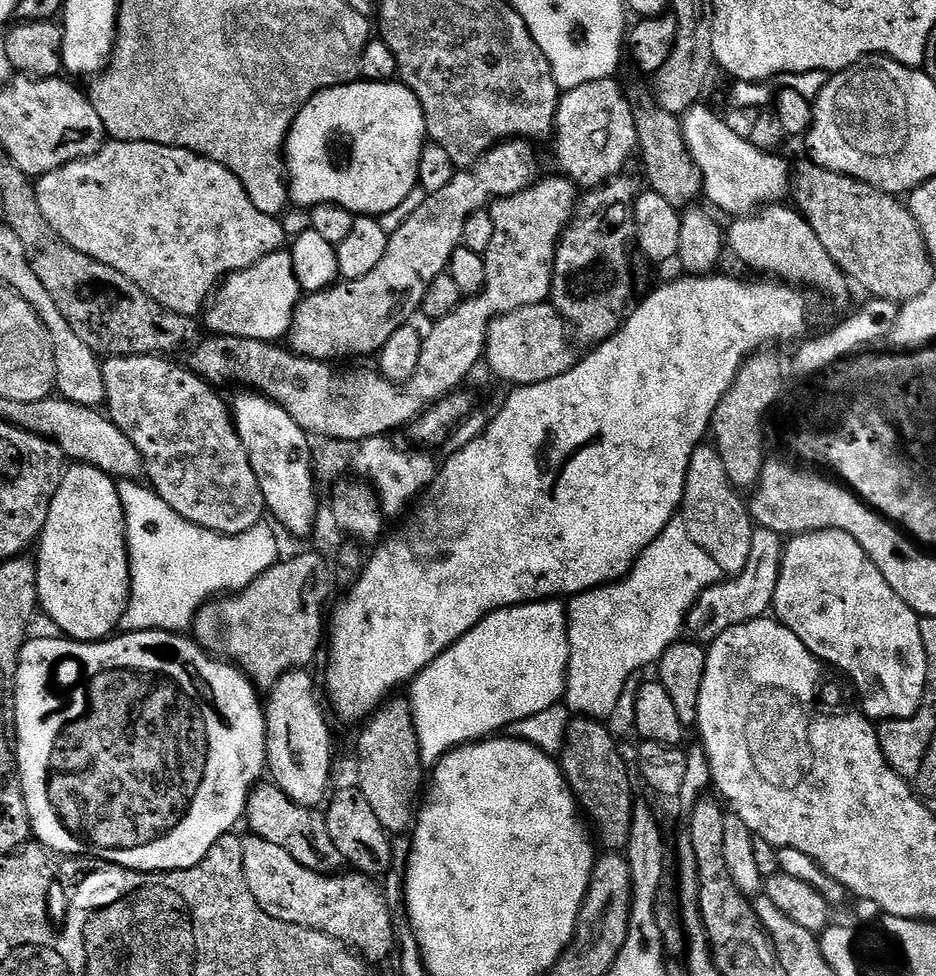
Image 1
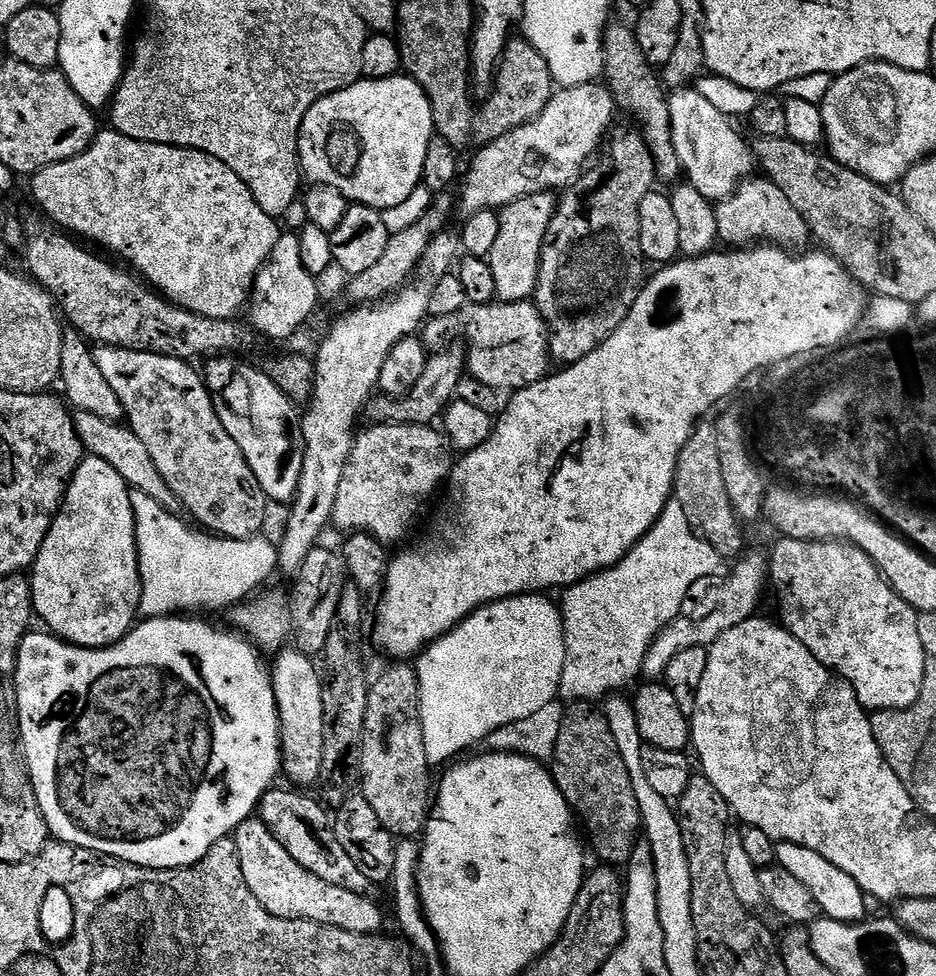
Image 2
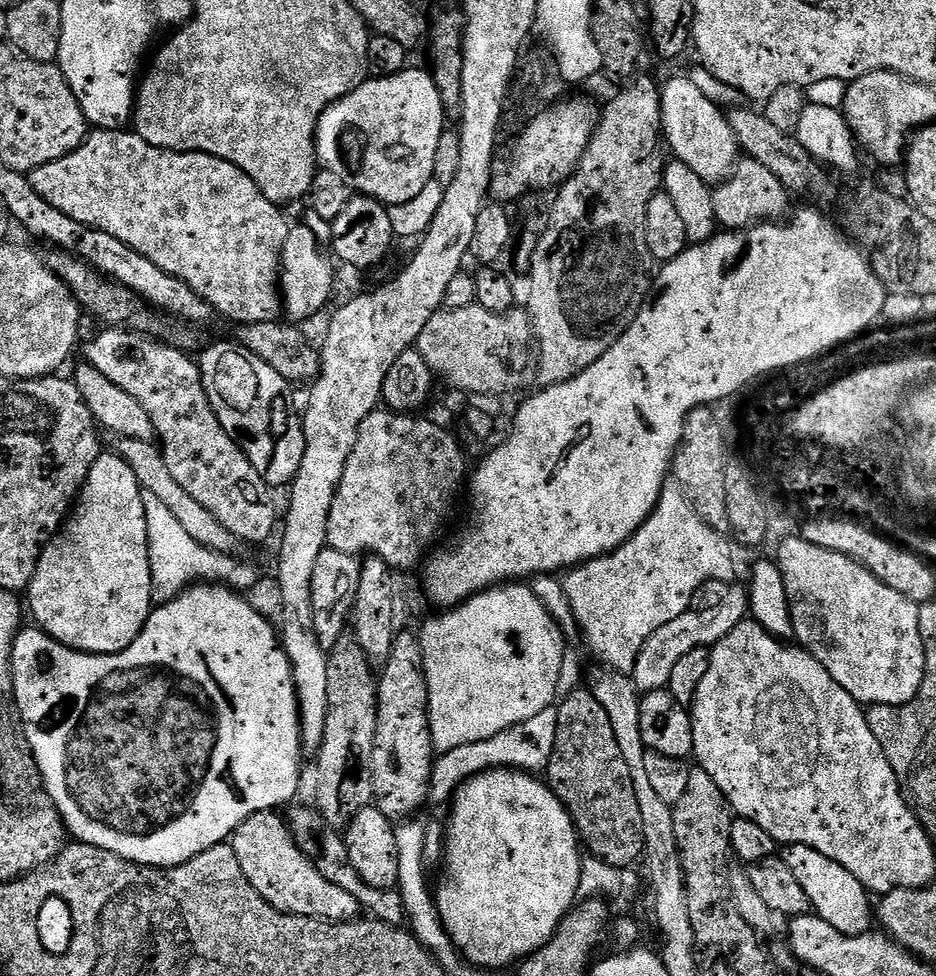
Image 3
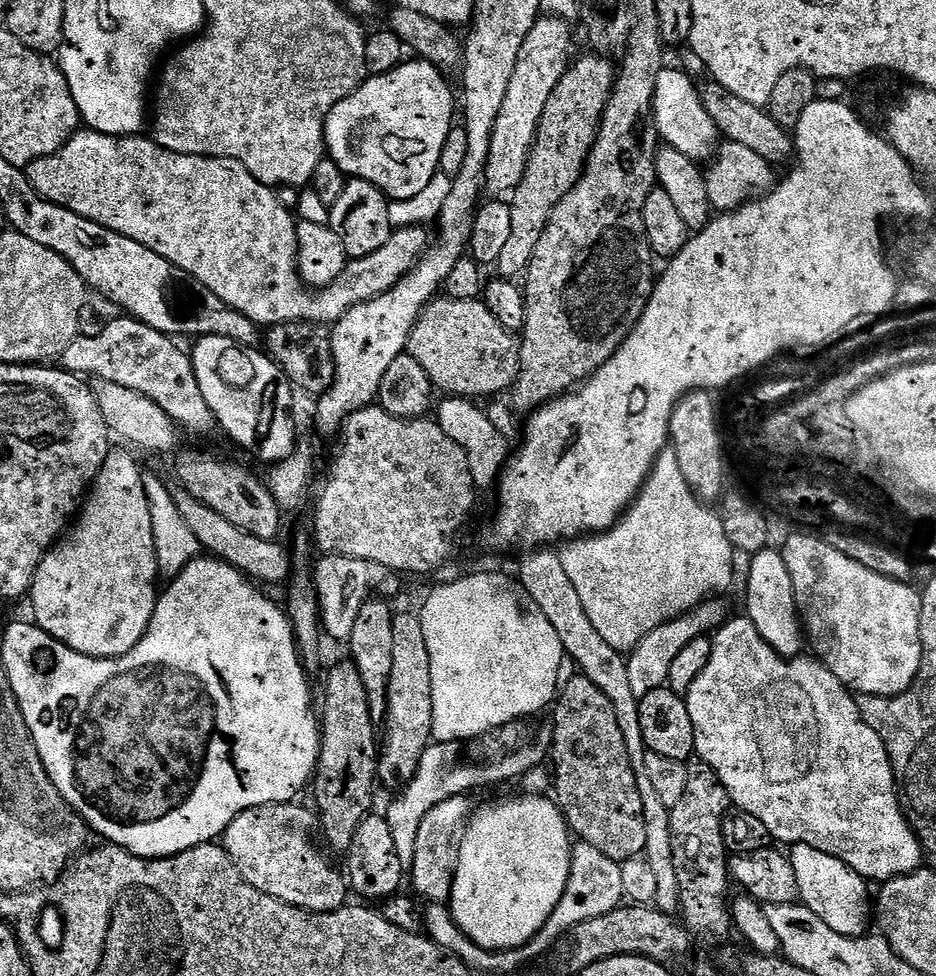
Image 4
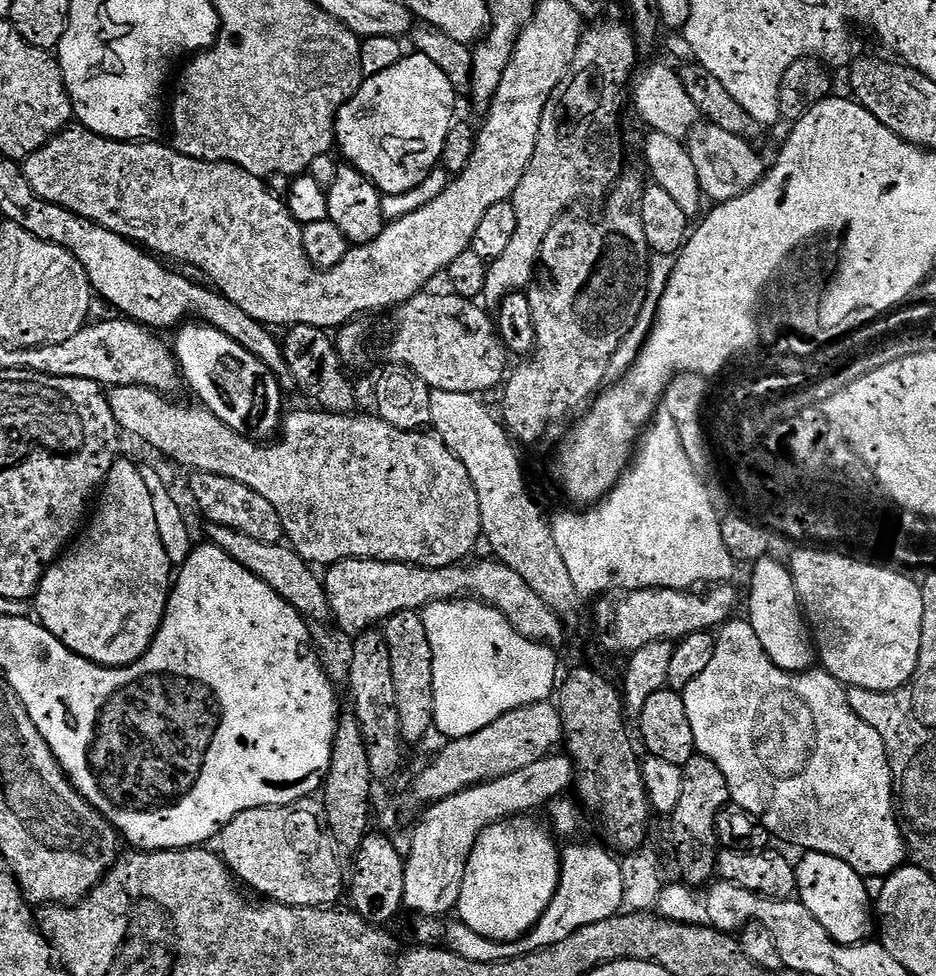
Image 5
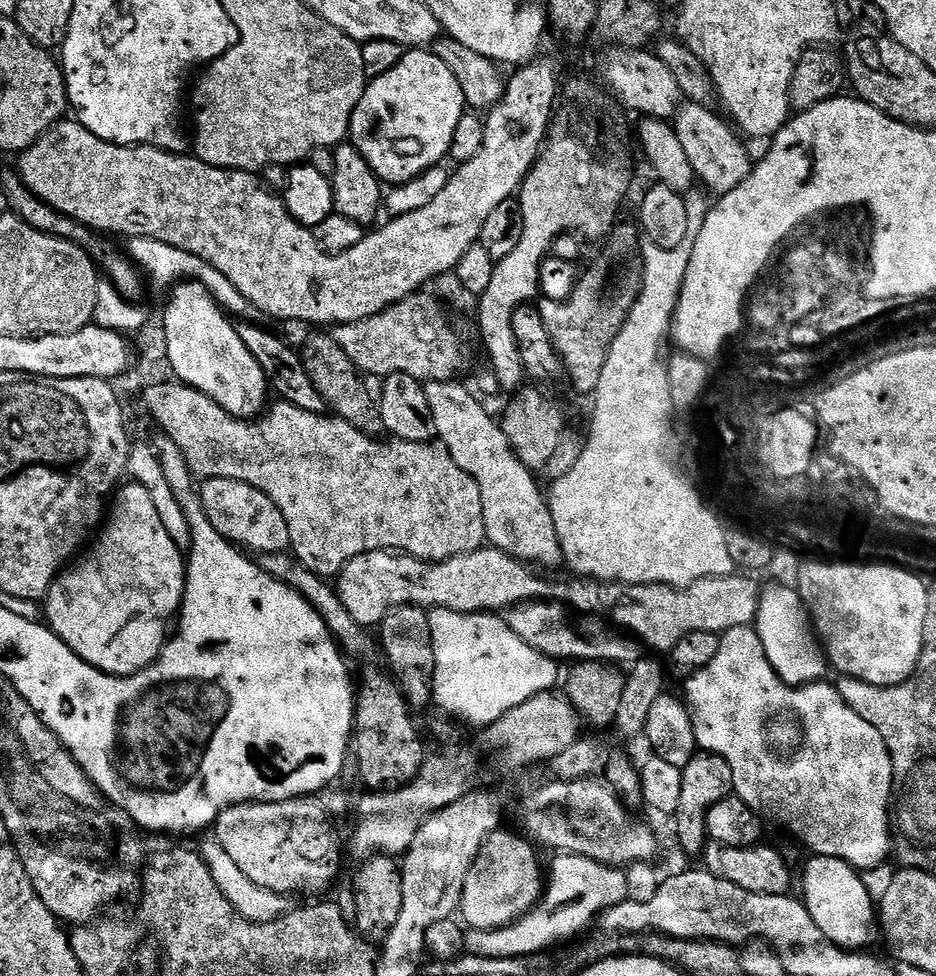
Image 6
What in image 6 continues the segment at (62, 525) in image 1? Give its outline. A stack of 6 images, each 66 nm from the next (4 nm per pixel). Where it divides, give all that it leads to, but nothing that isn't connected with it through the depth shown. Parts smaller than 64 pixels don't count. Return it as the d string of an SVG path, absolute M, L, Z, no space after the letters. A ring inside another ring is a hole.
M124 482L117 487L106 519L87 552L85 560L69 563L56 577L42 601L43 615L52 633L66 642L78 658L111 676L129 676L150 666L165 646L170 625L184 597L185 553L170 534L166 534L166 526L162 526L162 518L158 518L150 490L135 482Z

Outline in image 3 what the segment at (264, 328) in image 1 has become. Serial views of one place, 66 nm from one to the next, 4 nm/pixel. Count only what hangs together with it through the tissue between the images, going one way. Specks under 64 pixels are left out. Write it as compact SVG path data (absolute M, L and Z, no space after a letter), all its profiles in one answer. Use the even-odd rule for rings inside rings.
M297 222L288 228L288 236L284 240L284 249L280 255L279 291L282 293L282 308L287 319L292 322L308 320L316 316L328 304L332 296L332 287L336 284L336 276L332 273L332 264L324 257L322 242L303 222Z

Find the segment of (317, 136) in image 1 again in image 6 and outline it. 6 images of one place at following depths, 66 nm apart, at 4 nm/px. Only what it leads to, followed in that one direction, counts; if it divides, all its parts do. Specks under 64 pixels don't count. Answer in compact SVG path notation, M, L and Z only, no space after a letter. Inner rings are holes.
M408 50L394 70L386 70L386 74L369 80L348 127L350 143L361 152L379 181L388 186L406 184L428 168L437 167L440 159L448 156L458 118L462 118L465 111L462 86L458 86L458 78L450 74L446 62L432 50Z

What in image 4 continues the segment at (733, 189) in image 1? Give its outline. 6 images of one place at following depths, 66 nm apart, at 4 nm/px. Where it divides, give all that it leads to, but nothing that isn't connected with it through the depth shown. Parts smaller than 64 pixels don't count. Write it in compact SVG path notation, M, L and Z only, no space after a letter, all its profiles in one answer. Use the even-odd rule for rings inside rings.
M665 66L658 74L652 114L656 117L656 131L667 147L682 150L686 158L697 162L708 162L715 157L718 147L717 128L699 100L694 80L679 67Z

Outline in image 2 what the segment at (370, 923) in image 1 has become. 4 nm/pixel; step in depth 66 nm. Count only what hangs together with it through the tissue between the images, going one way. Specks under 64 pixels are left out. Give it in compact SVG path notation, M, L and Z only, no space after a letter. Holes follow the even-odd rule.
M259 818L243 820L236 828L234 839L240 851L242 875L246 877L246 886L278 918L287 920L309 920L326 926L334 926L338 930L350 930L350 934L374 936L381 931L384 916L380 913L380 904L370 898L362 898L362 894L350 894L350 890L342 890L338 886L330 886L330 882L322 882L310 870L306 870L294 860L270 834L270 830Z

